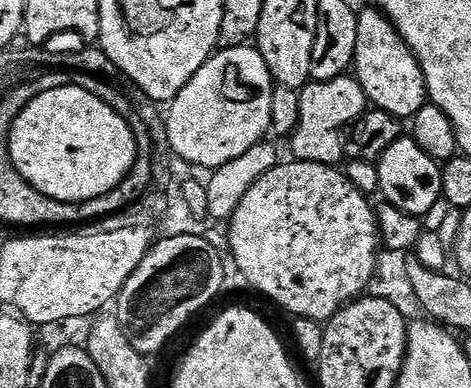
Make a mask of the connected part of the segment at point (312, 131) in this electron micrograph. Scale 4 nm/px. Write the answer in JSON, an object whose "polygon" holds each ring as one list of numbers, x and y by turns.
{"polygon":[[343,76,327,82,311,81,303,86,300,91,300,124,288,142,294,149,293,157,300,162,315,162,337,167,344,158,342,153,344,131,366,109,368,99,357,77]]}

